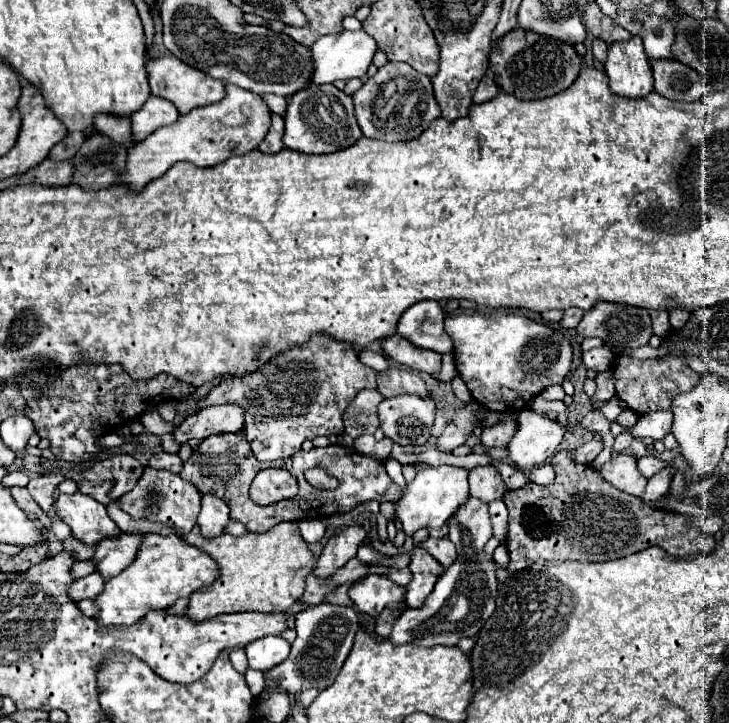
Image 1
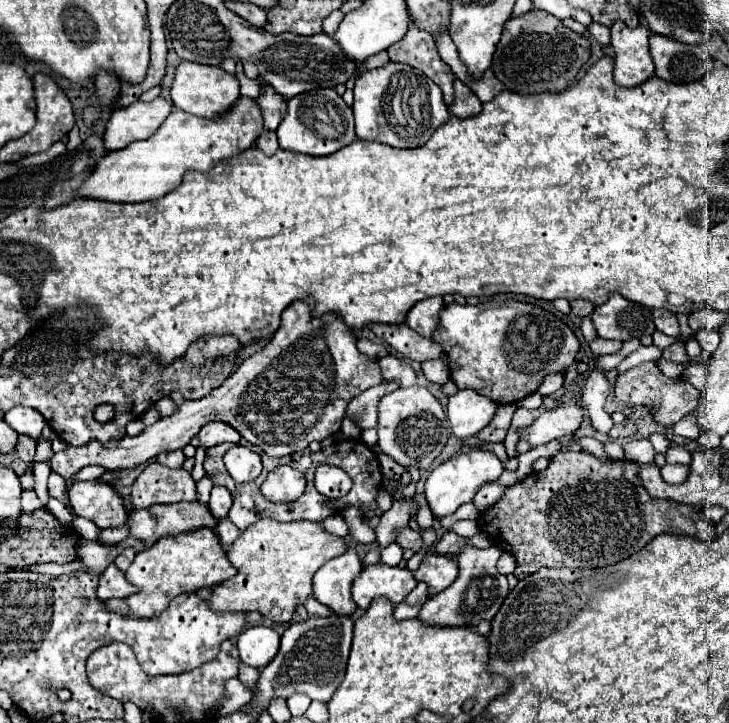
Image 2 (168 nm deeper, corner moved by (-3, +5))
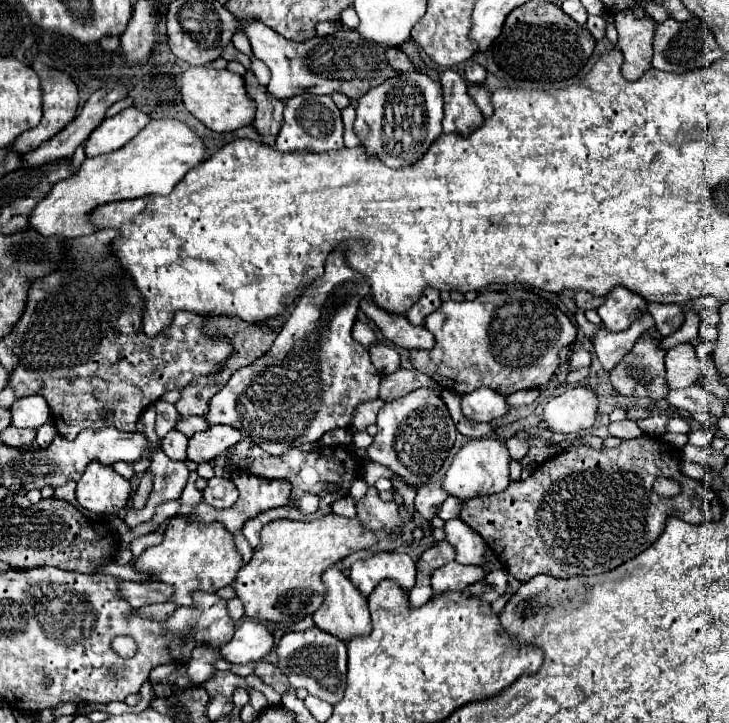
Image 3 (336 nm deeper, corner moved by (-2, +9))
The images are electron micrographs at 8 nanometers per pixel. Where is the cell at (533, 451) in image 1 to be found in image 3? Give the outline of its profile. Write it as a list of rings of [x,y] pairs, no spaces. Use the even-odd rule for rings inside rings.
[[[573,387],[563,395],[553,397],[545,409],[543,419],[557,435],[569,435],[589,429],[597,417],[597,393],[589,387]]]

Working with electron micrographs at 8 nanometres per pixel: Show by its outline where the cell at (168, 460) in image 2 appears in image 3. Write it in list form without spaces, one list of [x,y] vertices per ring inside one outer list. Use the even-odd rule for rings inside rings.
[[[169,431],[163,439],[161,439],[161,451],[165,455],[169,455],[175,461],[185,461],[187,455],[187,437],[179,431]]]

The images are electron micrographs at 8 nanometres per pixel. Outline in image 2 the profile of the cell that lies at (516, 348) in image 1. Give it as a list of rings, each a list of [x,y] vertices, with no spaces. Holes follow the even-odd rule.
[[[504,301],[502,307],[488,309],[450,303],[440,311],[440,325],[432,339],[444,347],[458,389],[474,389],[498,405],[518,403],[534,393],[546,375],[566,371],[580,349],[562,319],[522,301]]]

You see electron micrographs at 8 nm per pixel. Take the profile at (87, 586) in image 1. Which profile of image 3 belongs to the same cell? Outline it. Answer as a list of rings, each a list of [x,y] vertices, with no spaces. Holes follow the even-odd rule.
[[[119,579],[119,585],[121,585],[121,595],[135,609],[139,609],[143,605],[151,605],[151,603],[165,603],[171,599],[171,585],[161,583],[161,581],[131,583],[131,581]]]

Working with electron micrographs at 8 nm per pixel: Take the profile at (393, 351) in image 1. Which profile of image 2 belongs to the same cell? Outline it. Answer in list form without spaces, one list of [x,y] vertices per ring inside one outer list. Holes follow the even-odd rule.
[[[400,323],[400,325],[372,325],[370,329],[376,333],[376,337],[380,341],[390,343],[390,347],[394,347],[400,355],[404,355],[412,361],[422,363],[422,361],[428,361],[428,359],[438,359],[444,353],[444,349],[436,341],[418,335],[406,323]]]

